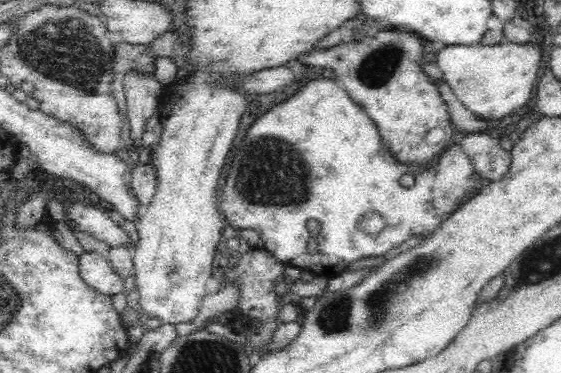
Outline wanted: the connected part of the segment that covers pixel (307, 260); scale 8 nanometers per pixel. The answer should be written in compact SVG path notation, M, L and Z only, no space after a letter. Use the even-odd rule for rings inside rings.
M313 77L298 91L291 96L293 99L255 119L257 123L249 129L235 155L218 203L225 221L237 231L255 231L263 239L264 250L278 261L331 280L348 270L350 263L386 255L415 235L427 240L453 213L481 192L481 183L471 179L476 172L471 160L455 141L438 155L439 161L433 165L401 162L385 147L378 127L367 112L334 79ZM406 173L414 177L415 185L409 189L399 185L400 177ZM367 213L377 213L385 223L377 235L361 229ZM313 243L317 243L317 253L309 251Z

